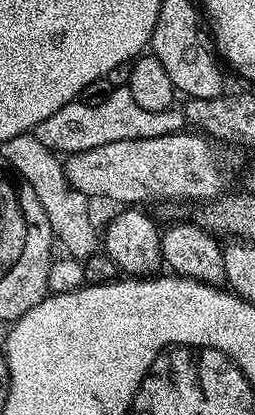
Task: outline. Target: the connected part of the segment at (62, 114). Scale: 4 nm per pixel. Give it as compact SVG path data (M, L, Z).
M128 86L114 88L113 93L99 106L83 106L74 102L55 110L51 118L39 122L35 135L43 146L58 154L72 154L83 150L95 150L95 146L107 146L107 142L123 142L139 138L159 138L172 132L182 131L186 127L185 114L180 107L174 106L165 112L143 110L143 106L131 98Z

